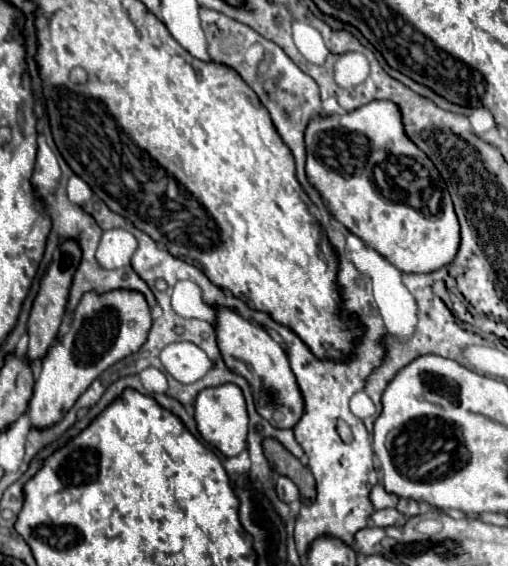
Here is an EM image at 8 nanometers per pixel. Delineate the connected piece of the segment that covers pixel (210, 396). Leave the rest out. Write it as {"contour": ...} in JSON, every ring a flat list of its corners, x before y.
{"contour":[[235,383,203,389,195,399,195,423,201,437,225,457,237,457,247,447,247,409,243,393]]}

